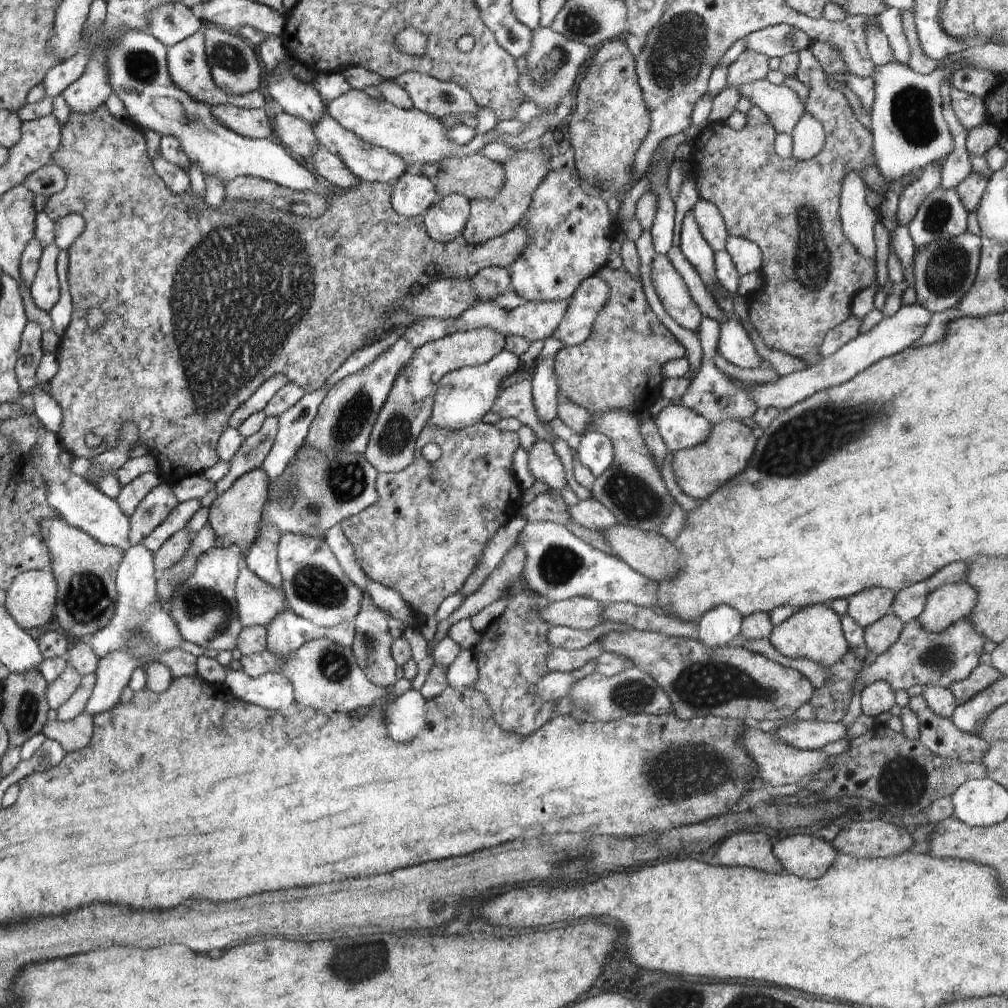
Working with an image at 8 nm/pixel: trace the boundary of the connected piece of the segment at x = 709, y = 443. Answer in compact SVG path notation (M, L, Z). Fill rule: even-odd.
M728 419L716 423L710 436L698 446L673 453L672 468L678 486L695 501L705 501L725 482L737 477L746 470L746 462L750 462L754 454L757 438L752 429L736 419Z

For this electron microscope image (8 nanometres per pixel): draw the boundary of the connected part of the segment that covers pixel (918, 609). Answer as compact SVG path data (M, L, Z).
M926 581L904 587L895 593L893 613L904 623L917 619L924 610L929 595Z

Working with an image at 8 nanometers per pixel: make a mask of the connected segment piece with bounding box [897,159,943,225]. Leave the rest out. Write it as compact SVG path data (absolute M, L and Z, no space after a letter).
M940 159L923 166L920 169L921 175L903 190L897 206L897 220L901 225L912 222L920 203L941 186L942 167Z

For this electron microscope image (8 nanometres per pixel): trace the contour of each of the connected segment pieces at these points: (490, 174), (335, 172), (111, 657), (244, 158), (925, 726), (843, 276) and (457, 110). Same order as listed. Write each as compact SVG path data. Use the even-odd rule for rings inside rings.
M480 152L467 157L452 157L445 159L439 165L439 174L432 178L435 191L440 198L449 194L459 194L469 200L493 199L504 186L505 170L500 163L487 159Z
M322 146L313 154L312 163L315 165L316 172L331 182L334 187L348 190L362 182L355 174L352 174L352 171L340 160L340 157Z
M107 652L99 660L93 693L86 702L84 713L93 717L113 709L121 702L121 692L128 686L132 672L140 666L141 662L127 652Z
M121 29L119 36L107 49L107 65L109 66L109 81L113 93L122 100L128 114L138 126L144 130L154 130L160 136L173 136L180 143L181 149L189 160L196 164L205 177L217 179L222 187L236 177L256 177L266 179L293 191L307 193L317 189L316 177L307 168L300 165L286 152L277 139L251 139L243 137L227 126L224 126L214 115L213 107L197 101L185 90L174 84L167 69L167 46L164 46L155 36L144 31Z
M922 695L910 697L907 704L913 710L919 720L919 741L926 749L943 759L952 759L962 763L973 763L974 761L983 762L983 756L988 752L989 744L978 738L976 735L968 734L956 728L951 719L942 718L930 710L927 702Z
M816 41L810 48L801 50L798 54L799 67L794 77L809 86L805 112L822 124L825 130L824 148L810 160L780 158L775 151L775 128L766 114L756 105L752 105L747 112L746 126L741 131L732 130L722 121L711 122L700 130L692 142L689 163L700 198L718 207L729 236L742 237L761 248L761 273L765 285L748 301L753 327L770 350L799 358L807 367L811 367L823 358L821 346L829 330L842 324L851 315L854 297L875 285L875 264L864 258L845 237L841 227L839 204L845 176L851 171L863 171L866 166L876 165L877 158L873 155L871 130L856 120L846 97L826 82L827 74L850 73L841 53L829 44Z
M408 71L396 78L386 80L388 82L393 80L398 86L404 88L408 96L412 99L415 108L426 114L439 119L444 118L444 116L461 117L462 115L473 115L476 117L478 106L474 102L472 95L454 83L447 83L446 81L438 80L418 71Z

